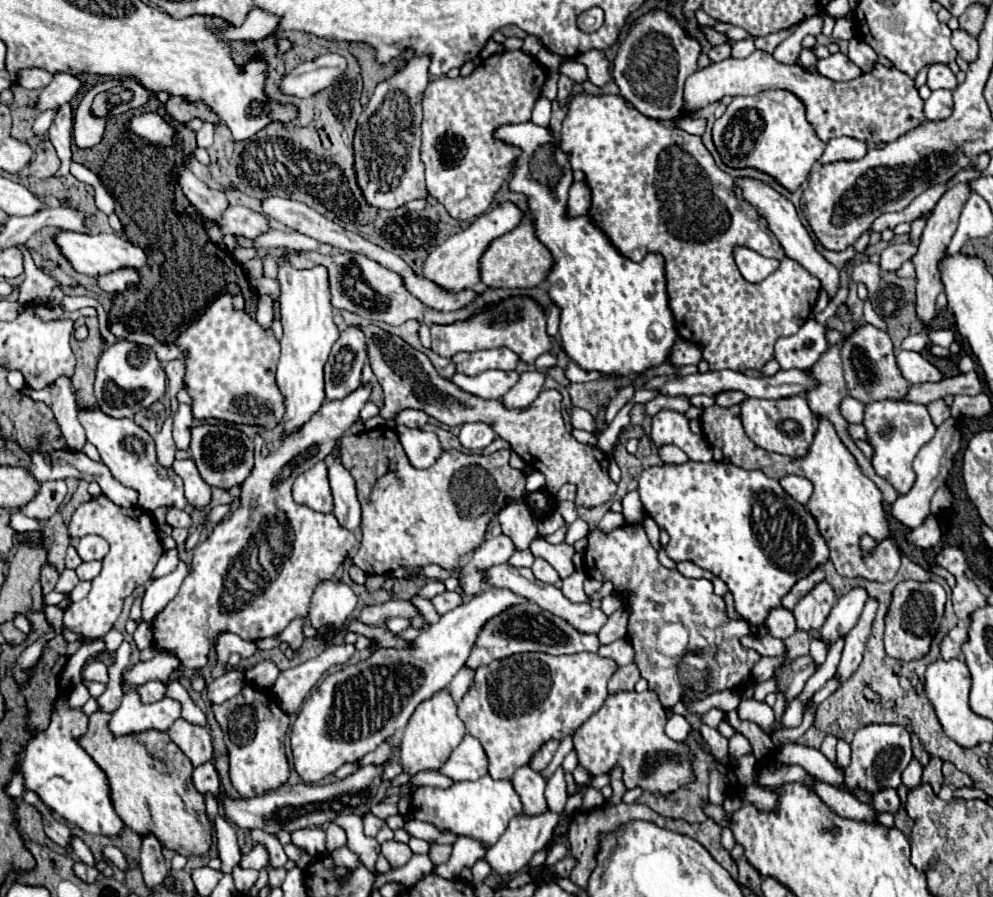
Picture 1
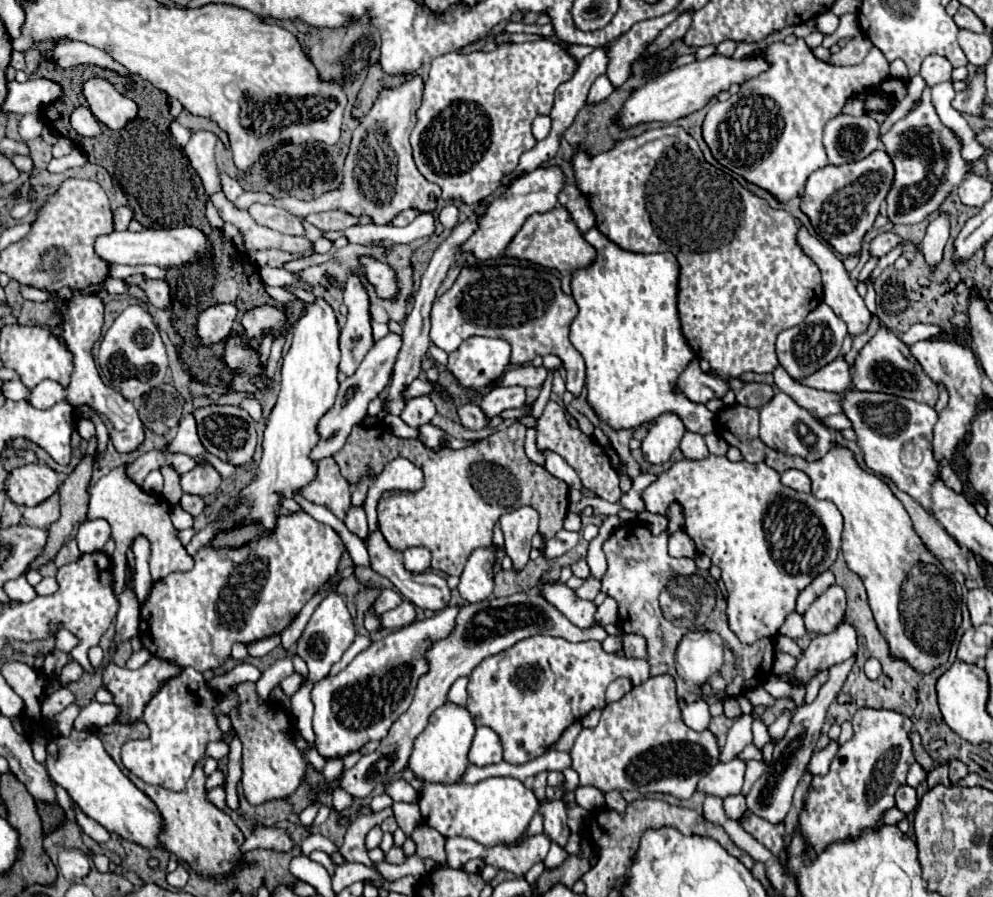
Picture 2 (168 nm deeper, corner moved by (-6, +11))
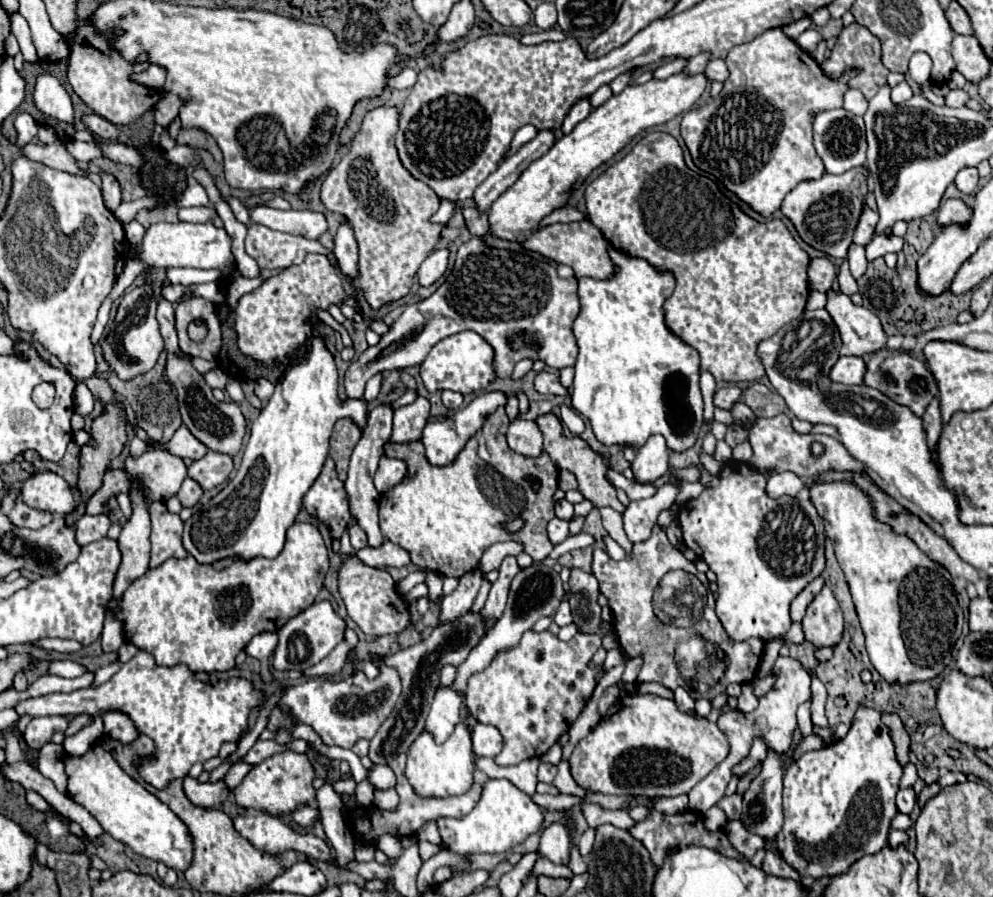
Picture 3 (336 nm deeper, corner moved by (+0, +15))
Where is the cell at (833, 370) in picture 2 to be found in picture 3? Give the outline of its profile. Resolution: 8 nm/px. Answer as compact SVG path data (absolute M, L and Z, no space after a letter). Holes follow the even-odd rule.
M840 356L840 360L836 362L836 366L830 372L830 378L834 382L854 386L854 384L862 384L864 382L864 374L866 374L864 358L858 358L858 356Z

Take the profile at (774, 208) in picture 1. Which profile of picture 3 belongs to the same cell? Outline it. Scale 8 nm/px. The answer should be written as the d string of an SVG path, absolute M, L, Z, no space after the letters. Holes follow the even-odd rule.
M828 292L828 314L842 336L842 356L864 356L886 346L886 332L878 316L866 308L854 306L850 296Z

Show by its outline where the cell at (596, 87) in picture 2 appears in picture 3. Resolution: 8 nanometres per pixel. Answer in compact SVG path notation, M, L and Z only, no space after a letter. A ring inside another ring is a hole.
M588 98L578 100L578 102L572 106L572 110L566 114L566 120L564 120L564 124L562 124L562 132L564 132L564 134L570 134L572 128L574 128L578 122L582 122L590 112L592 112L592 106L590 106Z

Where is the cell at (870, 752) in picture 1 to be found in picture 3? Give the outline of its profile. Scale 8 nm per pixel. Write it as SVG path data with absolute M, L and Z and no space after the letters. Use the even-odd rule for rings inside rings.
M860 708L854 716L854 722L852 722L852 728L848 732L848 736L844 740L836 740L832 744L828 744L826 748L822 750L816 750L816 752L806 752L798 762L794 762L788 770L786 770L786 776L784 776L784 826L782 830L778 832L776 836L776 844L778 844L778 852L780 856L800 874L800 876L810 876L810 878L832 878L832 876L838 876L842 872L848 872L850 866L854 862L858 862L862 856L868 856L868 854L876 854L880 852L886 844L888 844L888 832L890 832L890 822L892 818L898 814L898 808L896 808L896 792L898 792L898 784L900 784L900 778L902 778L902 766L896 762L896 756L894 756L894 744L892 744L892 738L890 738L890 730L880 722L880 712L872 710L872 708Z

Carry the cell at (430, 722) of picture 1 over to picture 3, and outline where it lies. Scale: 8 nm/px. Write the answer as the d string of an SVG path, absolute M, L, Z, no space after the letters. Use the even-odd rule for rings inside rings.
M460 722L444 744L436 744L430 734L420 734L408 750L406 778L418 796L446 798L466 794L474 782L474 754L468 728Z

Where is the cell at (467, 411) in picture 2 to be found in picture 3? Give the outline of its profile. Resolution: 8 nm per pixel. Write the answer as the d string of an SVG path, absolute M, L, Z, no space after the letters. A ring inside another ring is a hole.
M444 390L442 392L442 402L446 408L460 408L462 406L462 394L460 392L452 392L452 390Z

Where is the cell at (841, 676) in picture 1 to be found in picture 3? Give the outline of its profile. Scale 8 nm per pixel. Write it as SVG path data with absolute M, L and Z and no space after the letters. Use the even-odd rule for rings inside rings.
M768 754L762 772L744 794L744 810L740 822L744 828L764 840L776 838L782 828L782 756Z

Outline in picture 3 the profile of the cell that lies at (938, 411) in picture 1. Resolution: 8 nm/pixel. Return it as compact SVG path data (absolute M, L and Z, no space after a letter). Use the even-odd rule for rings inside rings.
M884 348L876 354L872 354L872 358L866 362L866 366L868 366L868 372L864 376L864 384L880 390L896 404L908 406L916 416L922 416L926 412L928 404L938 396L938 386L936 386L934 376L926 368L926 364L914 356L908 356L908 354L898 352L898 350L892 352L892 350Z

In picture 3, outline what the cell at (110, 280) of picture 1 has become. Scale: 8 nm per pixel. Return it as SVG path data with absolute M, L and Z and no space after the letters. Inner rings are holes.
M160 300L158 304L158 322L160 322L160 332L164 338L164 346L168 352L166 358L166 376L172 384L172 388L176 390L176 398L178 398L178 406L180 406L180 414L184 420L184 426L202 442L206 444L210 450L214 452L224 452L234 456L240 446L242 446L242 438L246 432L246 420L240 412L238 406L230 406L228 402L218 402L212 396L210 386L204 382L204 376L192 366L192 356L184 354L178 346L178 336L176 336L176 328L174 328L174 304L168 300Z

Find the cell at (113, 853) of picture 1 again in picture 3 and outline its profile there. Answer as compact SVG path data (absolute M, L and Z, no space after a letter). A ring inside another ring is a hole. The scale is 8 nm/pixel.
M48 742L38 750L38 772L54 782L60 792L66 792L66 772L64 772L64 748L62 744Z

